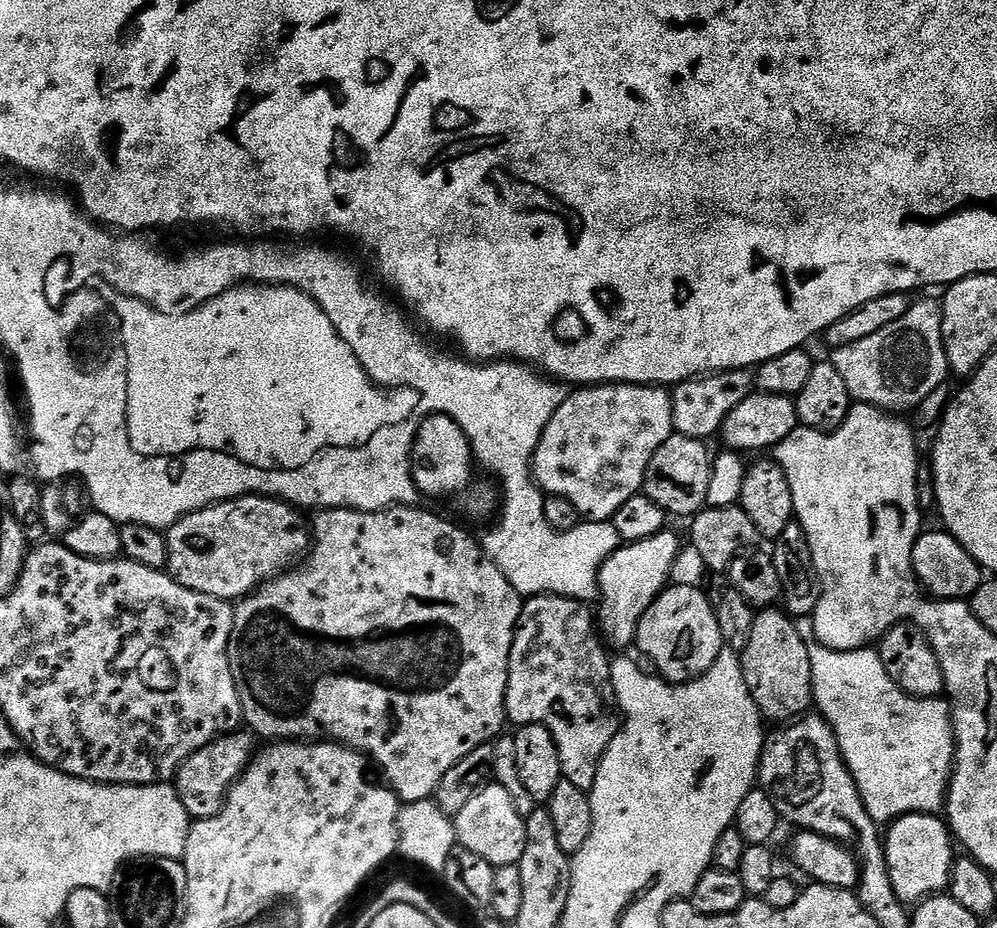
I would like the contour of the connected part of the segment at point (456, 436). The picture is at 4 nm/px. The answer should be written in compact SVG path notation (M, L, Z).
M433 414L420 421L410 444L410 475L425 497L460 492L472 480L474 457L468 435L448 416Z

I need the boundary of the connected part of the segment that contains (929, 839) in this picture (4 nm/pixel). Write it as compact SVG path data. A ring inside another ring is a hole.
M907 812L905 816L897 816L895 819L891 821L887 825L886 835L883 837L882 843L884 845L884 857L886 858L886 862L888 863L888 873L890 874L890 882L894 886L894 894L898 894L898 898L902 901L906 906L915 906L920 903L921 900L927 900L928 897L934 896L940 893L943 893L945 889L949 887L951 878L952 878L952 866L954 863L954 855L952 856L952 844L954 848L954 840L950 835L950 828L947 823L944 824L940 821L941 817L936 814L929 814L927 812Z

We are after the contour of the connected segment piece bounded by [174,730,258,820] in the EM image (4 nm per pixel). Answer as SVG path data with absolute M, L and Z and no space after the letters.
M251 731L228 732L224 736L217 736L209 744L190 754L186 762L182 762L174 777L174 787L179 792L189 817L205 820L222 811L229 790L248 769L248 764L257 751L258 744L255 742L257 743Z

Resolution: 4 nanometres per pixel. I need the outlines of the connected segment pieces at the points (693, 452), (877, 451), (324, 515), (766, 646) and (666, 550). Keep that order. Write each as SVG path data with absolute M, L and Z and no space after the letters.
M672 435L650 458L650 466L646 466L643 495L662 506L669 517L685 516L691 518L701 512L708 503L710 494L710 478L712 477L713 453L708 453L709 445L703 440Z
M853 403L848 410L848 417L838 428L827 432L814 428L798 426L784 441L776 445L774 449L774 459L782 466L786 478L790 482L790 490L794 498L792 507L795 519L798 521L805 538L808 540L808 548L812 552L812 567L818 577L820 586L820 597L816 603L816 610L810 617L812 628L816 631L815 639L827 648L834 648L839 652L849 652L854 648L865 647L868 640L876 632L876 627L880 624L880 615L888 612L914 585L914 573L912 571L912 547L916 544L916 538L922 531L920 525L920 515L922 509L919 504L917 488L917 476L922 469L922 463L916 457L916 440L912 437L912 428L904 420L899 420L899 415L891 411L875 408L872 404Z
M420 506L383 508L381 512L363 512L353 508L325 508L317 511L313 516L316 517L311 517L310 520L310 551L307 553L306 559L303 562L297 563L291 570L281 571L273 576L272 579L263 581L255 592L249 592L247 596L243 597L235 605L234 626L230 634L228 657L232 663L232 672L236 675L236 683L240 685L240 704L244 708L243 723L257 737L323 738L328 742L339 742L361 754L367 754L369 757L372 755L380 763L381 770L388 775L389 781L387 780L387 783L392 791L400 797L404 804L413 804L419 800L429 799L435 793L438 782L442 782L442 774L446 774L446 770L450 770L450 766L462 762L462 758L466 758L466 754L470 754L476 748L485 747L489 742L495 741L505 731L506 713L504 711L504 695L506 694L506 682L508 681L510 646L512 645L512 638L516 633L516 623L520 620L522 597L519 592L514 590L514 586L510 586L506 574L502 574L502 570L498 570L498 566L494 566L492 559L484 553L481 541L477 537L475 540L466 529L459 528L458 525L451 524L450 521L443 520L442 517L435 516L432 512L423 512Z
M769 606L757 611L752 618L750 638L740 656L740 669L746 678L750 698L754 698L765 721L795 721L805 715L814 704L808 644L792 623L793 617L779 607Z
M665 530L645 540L625 543L600 565L598 632L609 649L624 650L627 649L624 648L627 644L631 645L635 641L642 614L659 598L661 592L669 587L668 575L672 572L672 563L675 562L679 552L679 538L671 530Z

